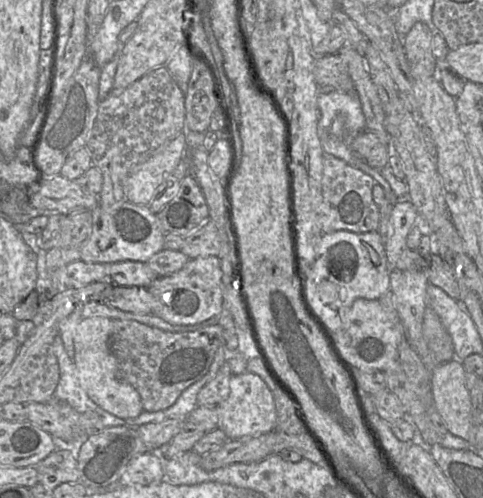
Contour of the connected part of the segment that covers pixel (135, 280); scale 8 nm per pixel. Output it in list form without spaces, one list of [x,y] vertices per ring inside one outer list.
[[[121,261],[104,264],[106,264],[106,278],[114,285],[148,288],[158,278],[144,262]]]

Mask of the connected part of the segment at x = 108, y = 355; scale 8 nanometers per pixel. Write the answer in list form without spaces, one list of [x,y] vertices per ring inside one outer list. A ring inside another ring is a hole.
[[[101,316],[83,318],[75,331],[72,359],[80,386],[93,402],[105,411],[121,418],[135,418],[144,410],[137,390],[128,382],[117,380],[118,361],[109,348],[112,319]]]

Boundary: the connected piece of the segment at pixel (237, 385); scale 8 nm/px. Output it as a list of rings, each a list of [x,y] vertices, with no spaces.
[[[247,370],[233,375],[229,382],[229,395],[219,404],[219,428],[229,440],[268,433],[276,428],[276,424],[275,402],[267,384]]]

